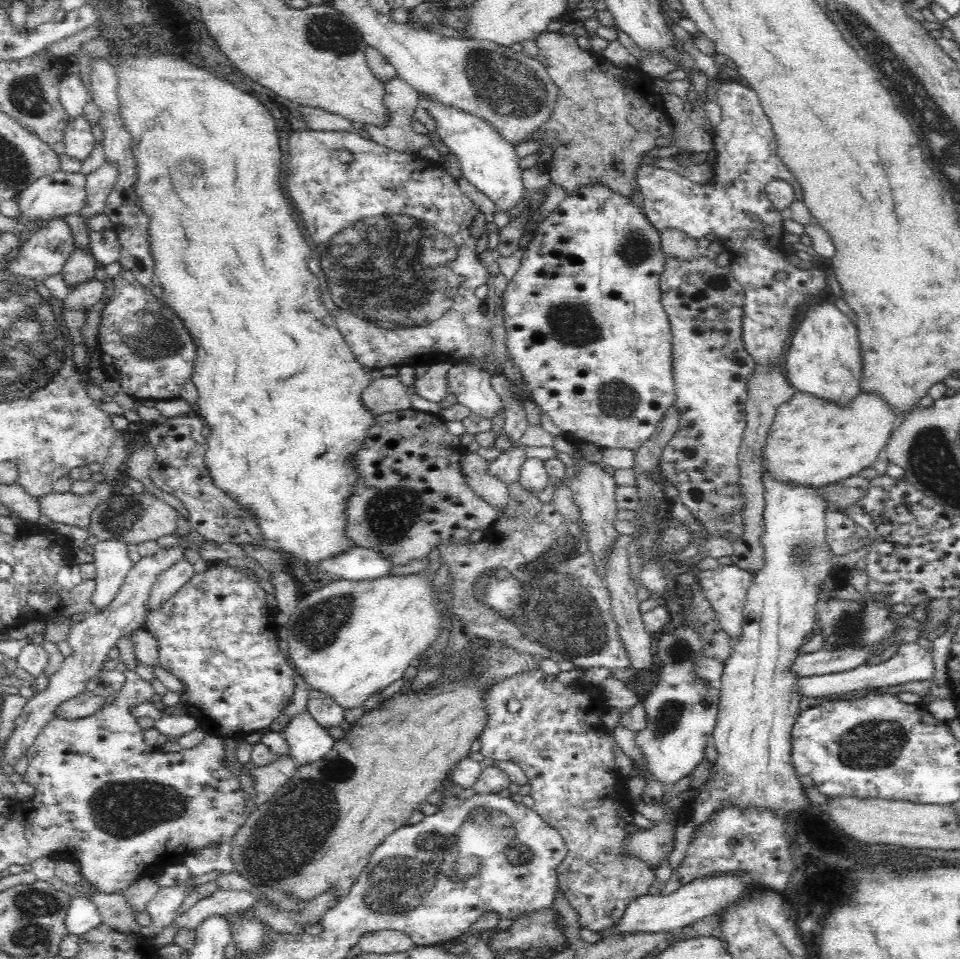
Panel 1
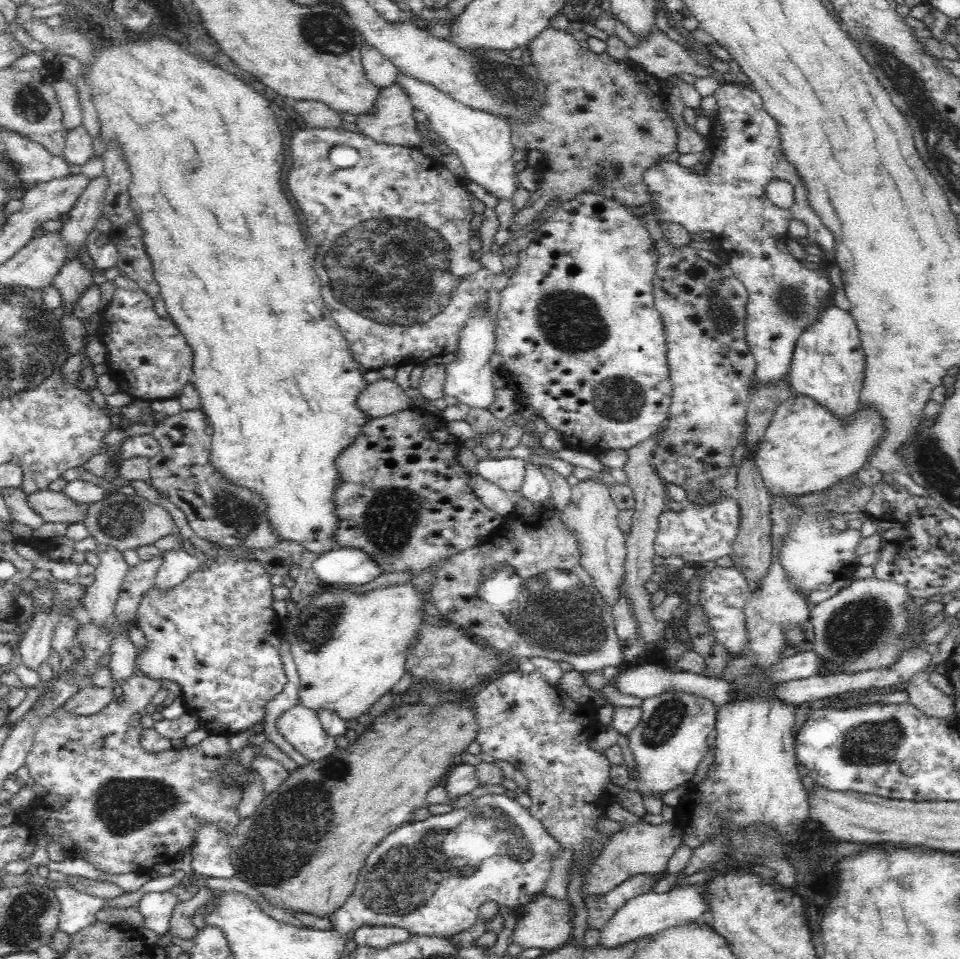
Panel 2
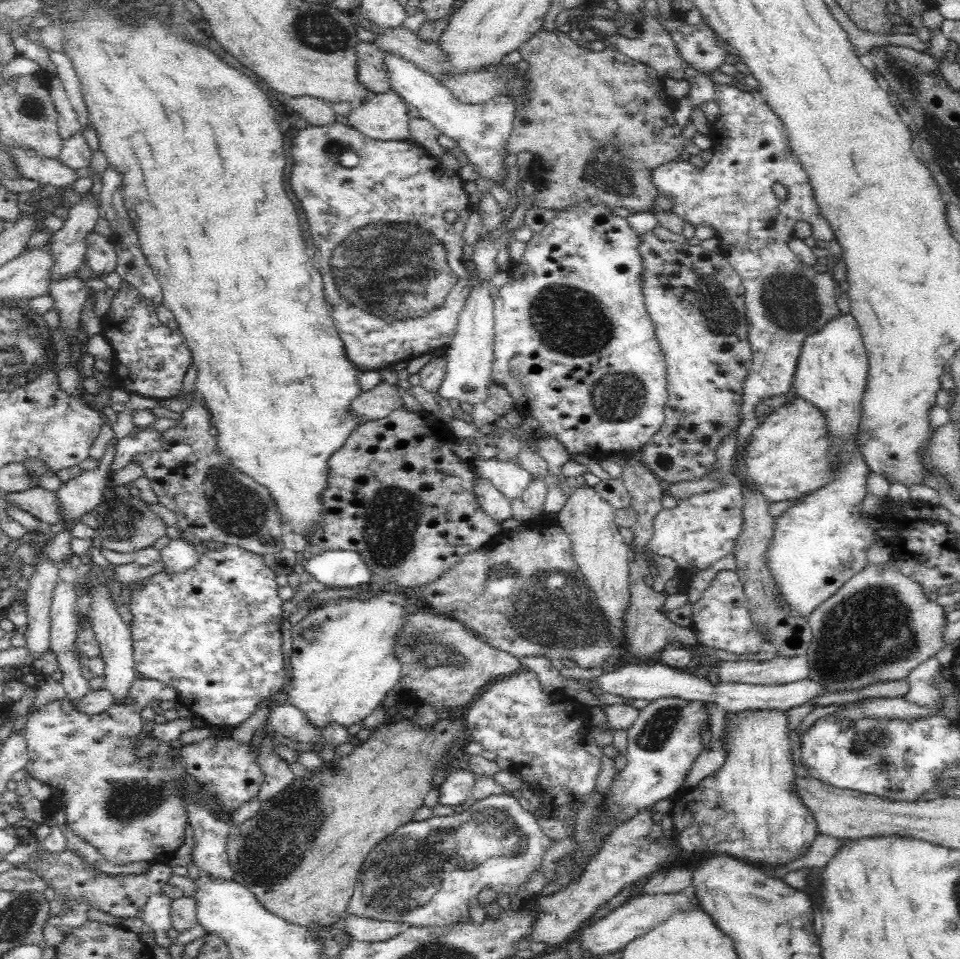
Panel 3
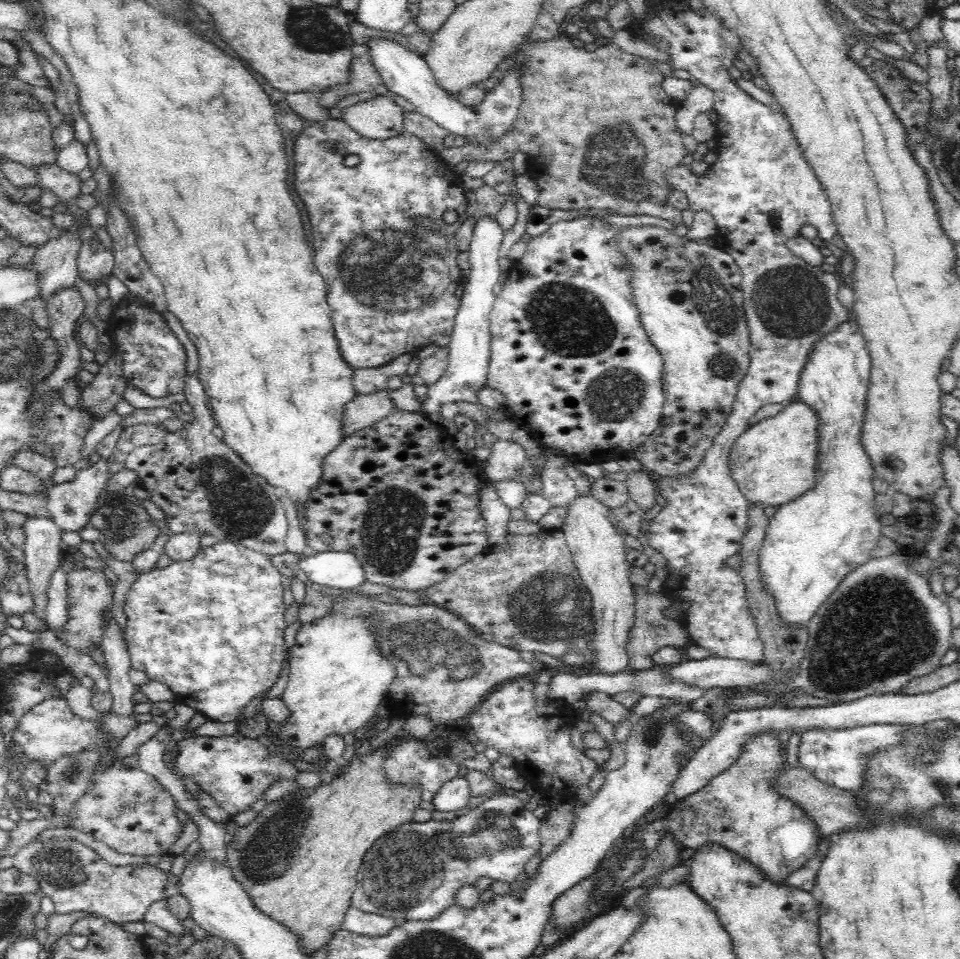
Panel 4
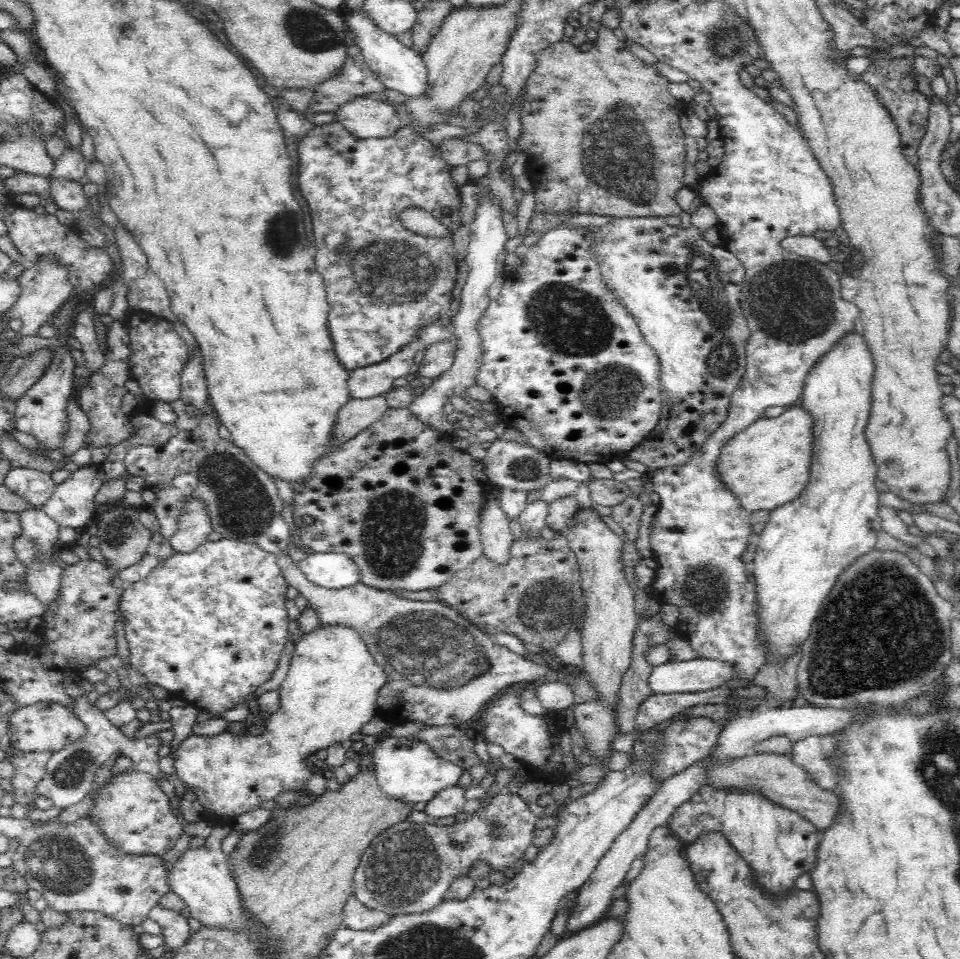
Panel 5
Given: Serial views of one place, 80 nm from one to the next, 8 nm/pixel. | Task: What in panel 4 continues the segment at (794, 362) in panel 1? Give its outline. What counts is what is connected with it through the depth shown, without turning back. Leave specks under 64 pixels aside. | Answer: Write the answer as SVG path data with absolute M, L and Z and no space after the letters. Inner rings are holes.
M853 318L810 348L810 358L798 378L798 398L805 402L819 420L819 450L815 482L802 496L780 505L769 519L762 550L758 555L764 588L775 598L777 613L784 622L804 626L818 607L838 588L851 571L862 566L870 557L870 550L880 540L880 520L874 516L872 489L873 466L861 444L861 428L866 410L866 394L871 372L871 357L865 340Z

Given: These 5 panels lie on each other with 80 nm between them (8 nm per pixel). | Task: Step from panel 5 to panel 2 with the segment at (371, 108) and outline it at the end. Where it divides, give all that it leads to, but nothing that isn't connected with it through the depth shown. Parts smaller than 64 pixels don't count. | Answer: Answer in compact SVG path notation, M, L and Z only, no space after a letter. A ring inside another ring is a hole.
M397 83L390 84L390 86L380 90L378 100L375 102L374 112L372 114L358 115L355 124L360 128L360 133L373 138L379 143L402 145L418 149L428 143L428 145L434 145L442 155L452 153L452 149L443 142L432 140L429 137L423 138L417 131L417 121L413 117L414 109L410 97L406 95L406 92L403 92L403 88Z

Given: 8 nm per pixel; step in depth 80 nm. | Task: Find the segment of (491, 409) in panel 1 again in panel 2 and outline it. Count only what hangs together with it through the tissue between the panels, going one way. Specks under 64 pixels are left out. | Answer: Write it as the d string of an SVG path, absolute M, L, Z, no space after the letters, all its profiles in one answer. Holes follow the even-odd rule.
M482 312L478 316L470 317L466 328L460 334L460 345L457 350L457 363L448 364L444 383L444 394L454 396L458 402L467 404L470 408L489 410L495 401L493 385L493 370L488 362L490 352L495 345L495 326L488 316L489 312Z

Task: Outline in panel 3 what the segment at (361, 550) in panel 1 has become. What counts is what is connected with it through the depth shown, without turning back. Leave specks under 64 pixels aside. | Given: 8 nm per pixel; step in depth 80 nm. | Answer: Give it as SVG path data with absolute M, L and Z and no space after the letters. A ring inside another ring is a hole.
M322 550L301 564L315 581L329 588L364 587L374 581L359 552Z

